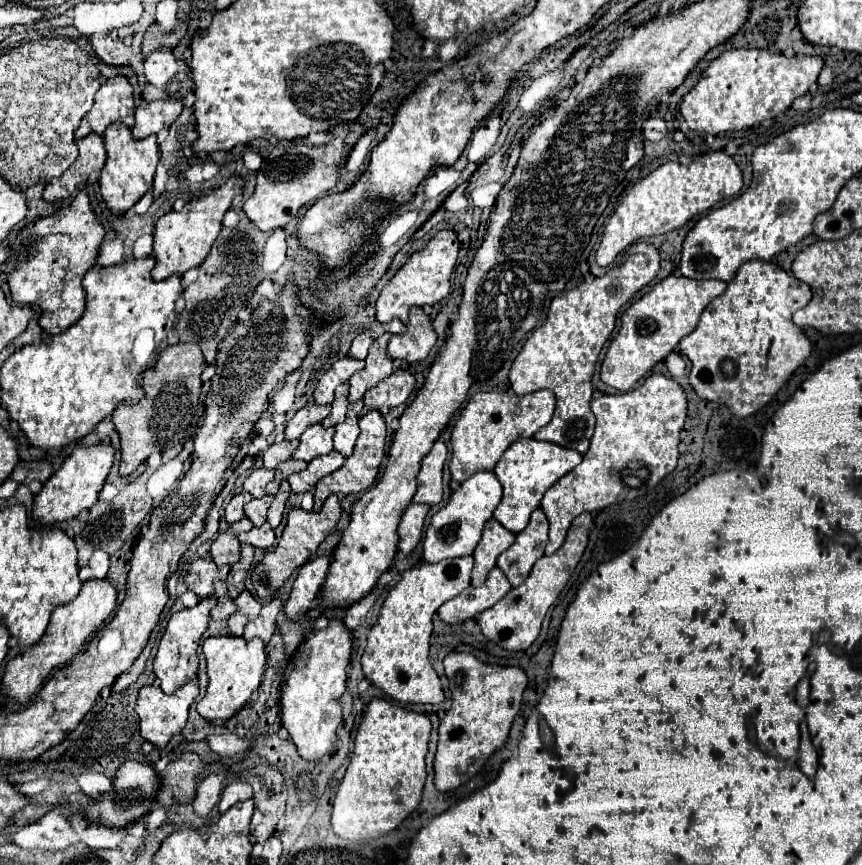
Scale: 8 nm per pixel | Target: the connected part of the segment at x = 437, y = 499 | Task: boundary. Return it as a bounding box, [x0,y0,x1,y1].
[414,442,446,506]

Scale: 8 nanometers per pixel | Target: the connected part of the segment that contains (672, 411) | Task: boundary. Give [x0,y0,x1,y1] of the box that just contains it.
[540,374,686,554]

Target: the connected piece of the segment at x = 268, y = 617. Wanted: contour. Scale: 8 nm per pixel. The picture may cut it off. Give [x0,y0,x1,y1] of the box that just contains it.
[244,598,282,642]

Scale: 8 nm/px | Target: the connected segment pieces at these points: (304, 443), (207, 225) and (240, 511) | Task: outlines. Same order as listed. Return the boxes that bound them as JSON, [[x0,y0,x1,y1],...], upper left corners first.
[[294,424,334,462],[152,176,244,280],[226,494,244,524]]

